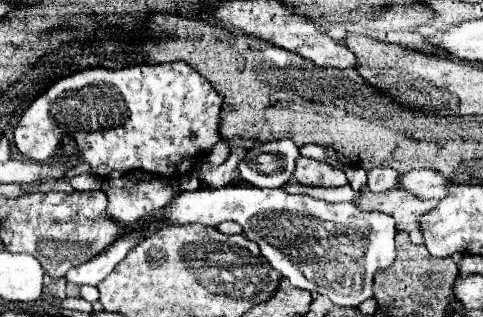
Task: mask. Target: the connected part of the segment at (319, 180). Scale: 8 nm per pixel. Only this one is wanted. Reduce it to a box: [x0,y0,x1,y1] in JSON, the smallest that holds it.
[292,158,348,188]

